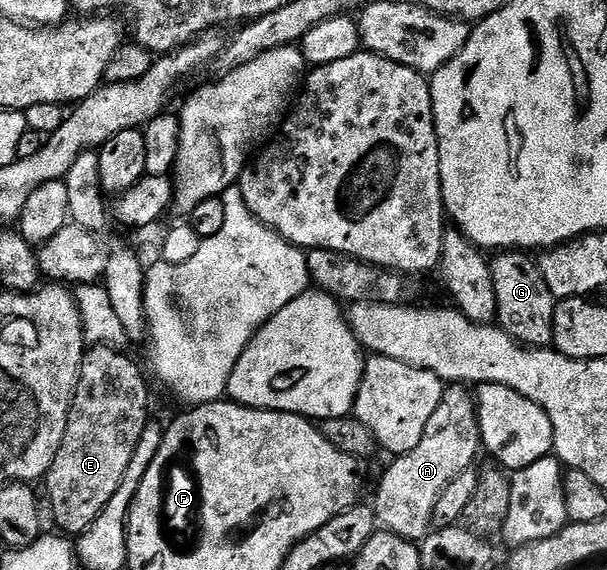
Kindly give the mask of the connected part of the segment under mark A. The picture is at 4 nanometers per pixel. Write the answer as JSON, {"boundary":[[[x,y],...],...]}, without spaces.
{"boundary":[[[465,386],[446,387],[445,396],[439,404],[439,410],[431,416],[431,422],[415,450],[398,455],[397,460],[381,478],[381,485],[377,488],[377,504],[375,511],[378,521],[388,531],[395,532],[400,536],[414,542],[424,541],[430,532],[434,531],[435,523],[439,516],[441,499],[453,482],[464,472],[474,467],[477,455],[482,455],[483,445],[481,442],[481,421],[477,413],[477,401],[474,393]]]}

